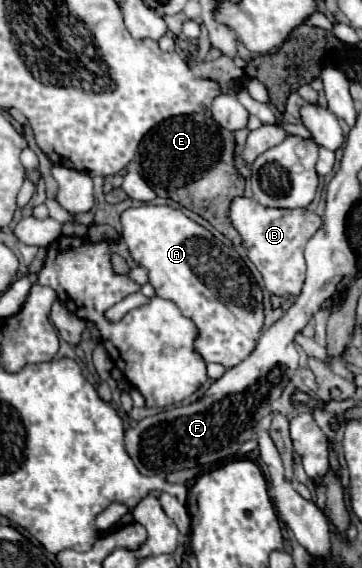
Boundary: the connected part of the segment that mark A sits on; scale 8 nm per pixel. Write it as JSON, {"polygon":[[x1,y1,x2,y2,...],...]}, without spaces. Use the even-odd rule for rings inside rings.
{"polygon":[[142,204,136,208,128,208,120,216,122,222,122,238,128,244,132,258,148,268,150,284,154,286,160,298,172,300,186,318,194,320,198,326,196,350,202,354,206,362,220,362,226,368,240,364,254,350,258,336,264,328,264,308,262,308,262,290,252,278,248,266,238,256,234,248,228,248,218,238,214,238,206,228,190,220,182,210,172,206,156,206]]}

